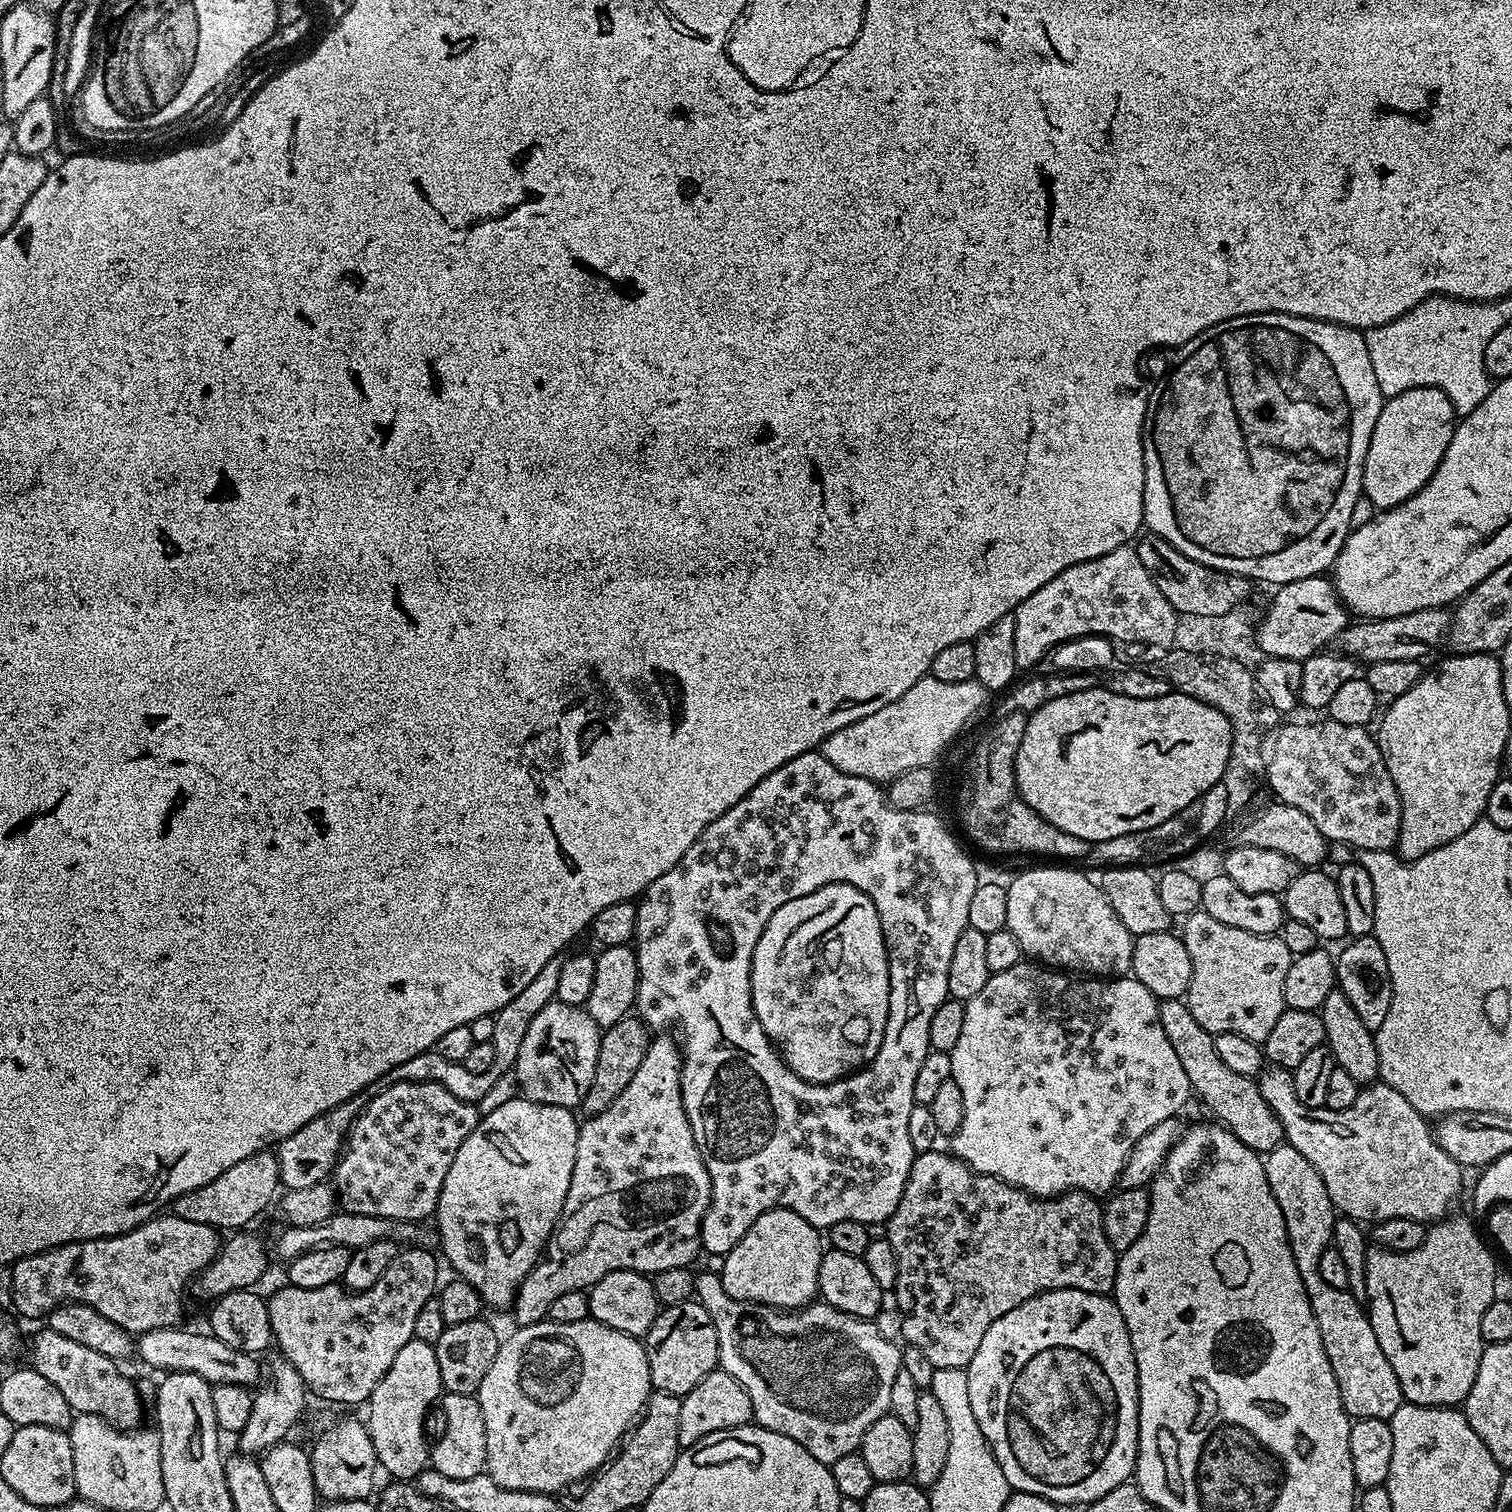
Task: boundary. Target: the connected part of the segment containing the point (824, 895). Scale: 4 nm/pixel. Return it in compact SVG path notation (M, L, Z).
M827 884L814 894L806 894L802 898L794 898L794 902L786 902L786 906L778 906L766 922L766 930L762 930L762 938L758 938L758 946L754 946L752 955L752 1005L758 1022L762 1022L762 1030L776 1046L776 1051L784 1061L808 1084L829 1084L841 1080L869 1064L878 1054L882 1046L882 1038L886 1030L886 1022L890 1014L890 970L888 969L888 951L884 945L882 926L878 922L878 910L874 902L862 890L849 884Z

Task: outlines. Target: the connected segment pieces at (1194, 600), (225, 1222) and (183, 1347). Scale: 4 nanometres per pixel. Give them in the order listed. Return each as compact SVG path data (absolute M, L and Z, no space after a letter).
M1144 534L1135 541L1134 547L1138 558L1142 558L1142 566L1150 573L1150 578L1166 594L1166 602L1174 606L1179 615L1224 615L1237 611L1240 603L1248 596L1250 581L1247 576L1239 576L1233 572L1219 572L1210 566L1202 566L1202 562L1194 562L1186 558L1170 542L1161 536Z
M265 1150L250 1154L250 1158L242 1158L230 1170L218 1174L214 1182L206 1182L198 1190L190 1190L182 1194L170 1205L171 1215L186 1218L186 1222L202 1222L217 1230L244 1230L255 1216L260 1216L268 1208L268 1203L277 1199L281 1191L280 1171L275 1151Z
M184 1326L141 1332L134 1348L138 1356L140 1352L141 1358L150 1367L157 1368L160 1374L189 1372L200 1375L211 1386L217 1384L253 1386L252 1384L261 1383L260 1364L256 1361L259 1359L253 1353L234 1350L234 1346L226 1346L226 1342L218 1342L218 1338L211 1334L203 1336L200 1332L187 1332Z

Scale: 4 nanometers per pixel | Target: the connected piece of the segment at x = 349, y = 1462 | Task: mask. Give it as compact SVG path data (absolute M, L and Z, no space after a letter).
M340 1420L326 1429L316 1440L316 1445L310 1448L312 1458L312 1473L317 1493L325 1501L329 1500L367 1500L373 1494L372 1487L376 1484L378 1465L374 1454L374 1442L370 1442L370 1434L363 1423L356 1420Z

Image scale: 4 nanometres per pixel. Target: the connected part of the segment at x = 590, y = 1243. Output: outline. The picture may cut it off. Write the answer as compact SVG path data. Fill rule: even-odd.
M668 1034L653 1035L646 1050L646 1058L642 1058L642 1066L638 1066L638 1071L634 1073L634 1078L630 1078L626 1090L622 1090L622 1094L618 1094L618 1098L614 1098L614 1102L610 1102L610 1106L606 1110L602 1110L597 1116L587 1117L581 1123L578 1130L578 1154L574 1154L574 1174L570 1174L570 1190L566 1190L566 1202L560 1215L560 1223L556 1225L556 1231L552 1239L548 1241L542 1259L520 1284L520 1289L516 1292L516 1299L510 1309L511 1315L516 1315L515 1323L517 1325L540 1323L547 1317L550 1306L554 1306L554 1301L562 1298L562 1294L587 1290L614 1270L629 1268L635 1272L655 1274L662 1270L687 1268L693 1263L691 1260L696 1255L698 1255L697 1257L701 1255L700 1224L710 1206L712 1183L710 1174L706 1170L706 1162L702 1162L702 1154L696 1148L694 1130L690 1126L688 1115L684 1109L682 1082L680 1081L680 1071L683 1068L684 1058L681 1045L677 1041L675 1044Z

